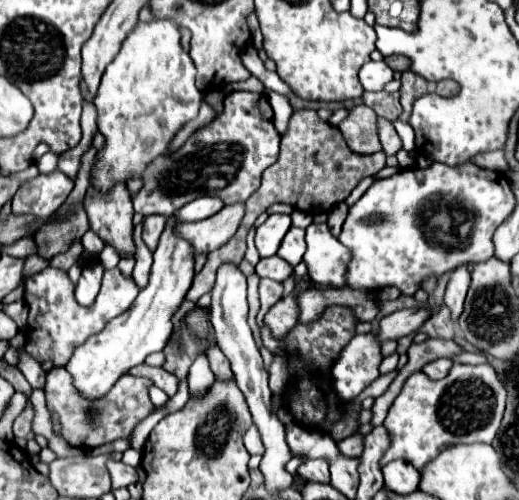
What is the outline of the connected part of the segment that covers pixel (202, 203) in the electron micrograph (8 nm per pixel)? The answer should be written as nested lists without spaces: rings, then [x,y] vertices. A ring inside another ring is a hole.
[[[195,198],[193,202],[185,204],[179,212],[177,212],[177,218],[181,222],[195,222],[195,220],[203,220],[203,218],[209,218],[213,214],[217,214],[225,204],[219,200],[219,198]]]

